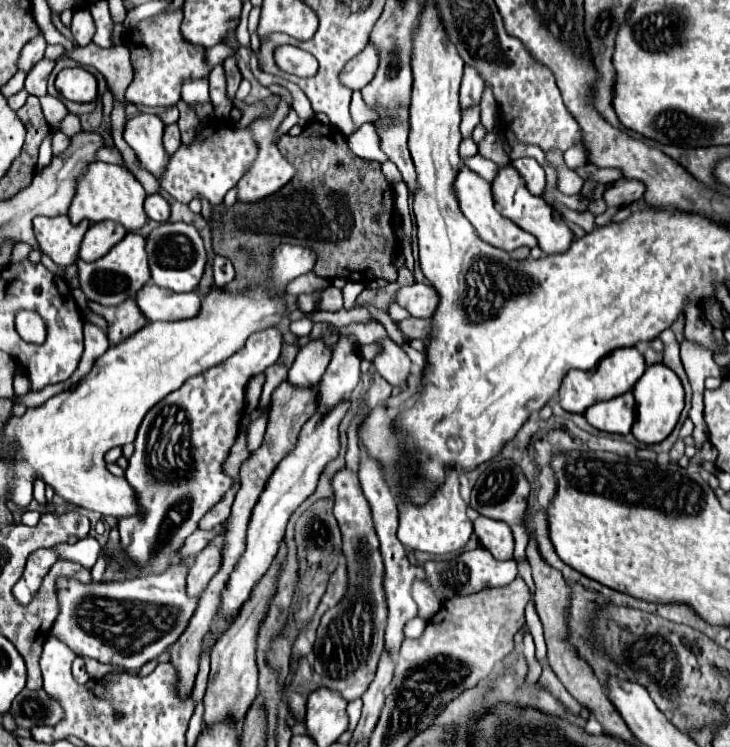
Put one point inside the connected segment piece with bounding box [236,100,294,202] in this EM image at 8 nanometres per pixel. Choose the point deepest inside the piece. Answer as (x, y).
(270, 171)

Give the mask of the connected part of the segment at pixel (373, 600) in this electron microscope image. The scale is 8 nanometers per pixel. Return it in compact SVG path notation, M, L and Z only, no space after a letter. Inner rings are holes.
M342 468L334 476L332 488L334 488L334 498L336 498L334 516L340 524L342 538L344 538L344 556L346 556L346 564L348 564L348 588L346 588L344 598L334 608L328 608L320 620L318 638L314 642L314 654L316 654L314 670L316 670L316 674L320 674L324 686L342 692L342 696L346 700L354 700L354 698L360 698L366 692L366 688L370 686L370 682L374 680L374 672L376 672L380 654L384 650L384 644L382 644L382 636L386 630L386 594L382 592L384 564L382 564L382 556L380 556L378 536L374 532L374 524L372 524L370 504L366 502L364 494L362 494L358 476L352 474L348 468Z

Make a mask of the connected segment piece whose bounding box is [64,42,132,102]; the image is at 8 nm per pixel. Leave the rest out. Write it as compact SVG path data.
M91 42L86 47L74 48L72 52L64 52L68 58L76 60L80 66L92 66L108 80L110 88L124 102L124 90L132 82L132 64L130 52L124 44L112 48L98 48Z

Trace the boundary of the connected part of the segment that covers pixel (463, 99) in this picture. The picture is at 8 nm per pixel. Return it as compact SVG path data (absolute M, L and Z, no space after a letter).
M466 64L464 66L464 76L462 76L462 88L460 88L460 104L462 104L462 108L480 104L482 90L484 90L484 80L478 76L478 72L474 72L474 68L470 68Z

